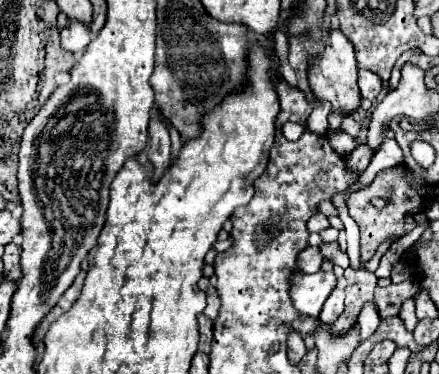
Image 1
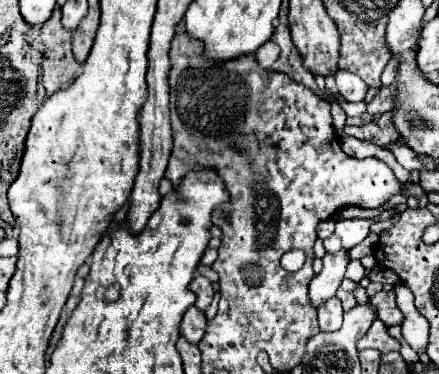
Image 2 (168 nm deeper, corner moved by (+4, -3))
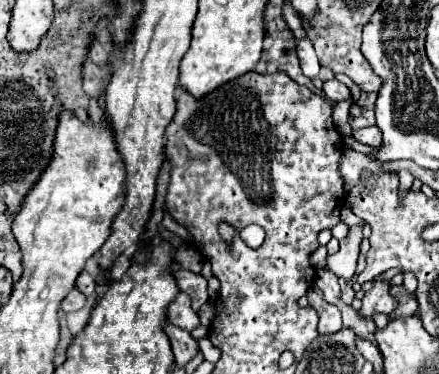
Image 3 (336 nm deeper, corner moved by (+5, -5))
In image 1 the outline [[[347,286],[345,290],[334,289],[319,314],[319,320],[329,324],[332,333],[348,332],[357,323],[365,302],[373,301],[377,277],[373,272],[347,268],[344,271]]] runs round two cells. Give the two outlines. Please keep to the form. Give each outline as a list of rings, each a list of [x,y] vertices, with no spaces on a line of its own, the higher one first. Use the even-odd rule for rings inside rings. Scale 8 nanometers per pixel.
[[[363,266],[359,269],[349,267],[343,276],[348,283],[345,289],[345,308],[338,320],[329,326],[332,333],[348,332],[357,323],[365,302],[373,301],[377,288],[376,275],[366,271]]]
[[[334,289],[327,298],[319,314],[319,320],[324,324],[332,325],[341,316],[345,308],[345,290]]]

